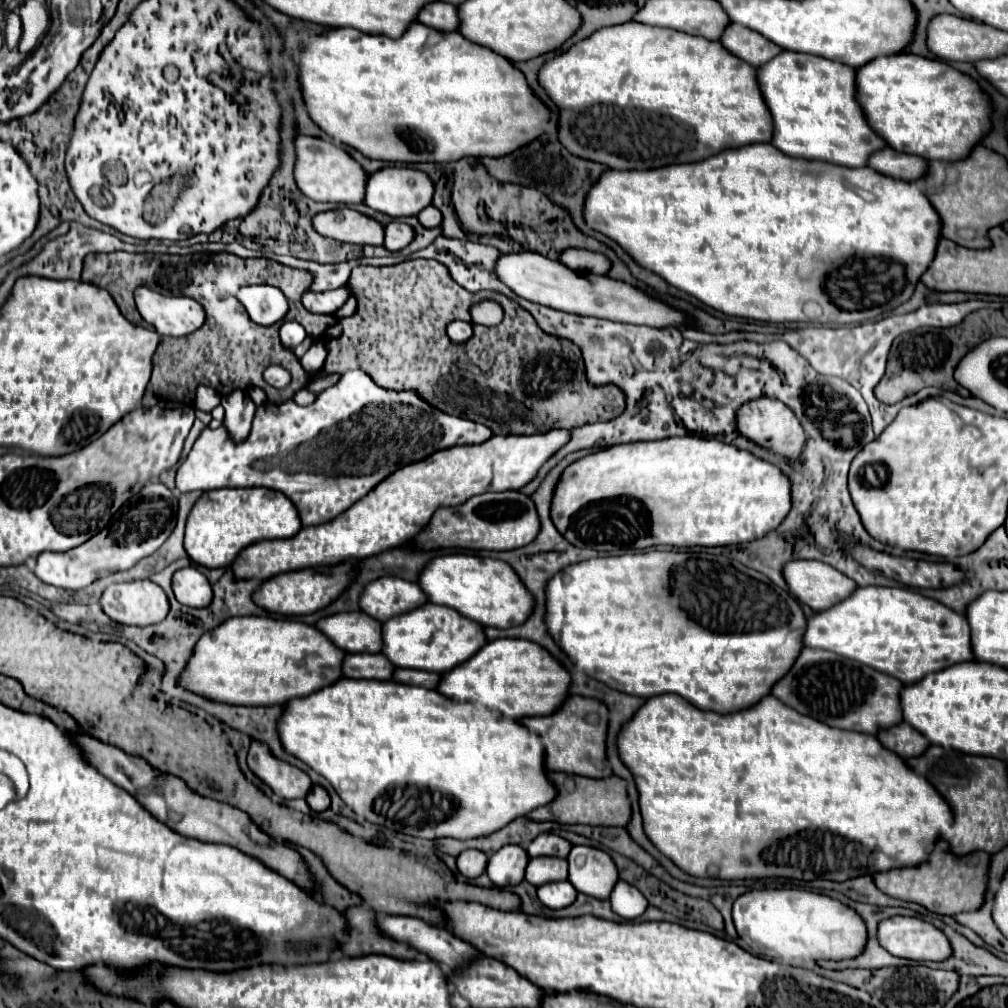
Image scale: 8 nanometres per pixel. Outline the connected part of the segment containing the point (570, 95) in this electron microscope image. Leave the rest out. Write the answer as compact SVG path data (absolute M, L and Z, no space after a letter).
M626 22L620 26L606 26L590 34L588 38L580 40L578 44L570 46L570 50L554 56L552 60L546 60L542 68L538 70L538 84L546 90L550 100L558 106L558 138L568 146L570 154L576 154L578 158L588 158L592 162L600 162L608 168L616 170L644 170L644 168L660 168L668 164L682 164L682 162L698 162L708 156L714 156L726 148L738 148L744 144L756 144L756 142L768 142L772 134L772 122L770 114L764 106L764 100L760 96L758 84L756 84L756 72L750 64L744 60L738 60L724 48L720 48L718 42L690 36L678 30L668 30L668 28L656 28L656 26L646 26L638 22Z

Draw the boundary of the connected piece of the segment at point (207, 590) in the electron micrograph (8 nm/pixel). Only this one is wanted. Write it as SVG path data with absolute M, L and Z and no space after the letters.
M194 566L180 568L172 578L172 590L180 604L192 608L204 608L212 602L210 582Z

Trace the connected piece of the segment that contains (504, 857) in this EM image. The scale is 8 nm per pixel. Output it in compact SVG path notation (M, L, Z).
M516 844L502 846L498 852L494 852L488 858L486 874L494 886L500 886L500 888L514 886L522 882L528 860L530 858L522 846L516 846Z

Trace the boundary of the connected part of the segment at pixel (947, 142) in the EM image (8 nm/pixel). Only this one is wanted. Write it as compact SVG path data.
M914 54L880 56L856 68L856 102L874 134L890 148L926 160L960 160L990 130L990 102L978 84L942 60Z

